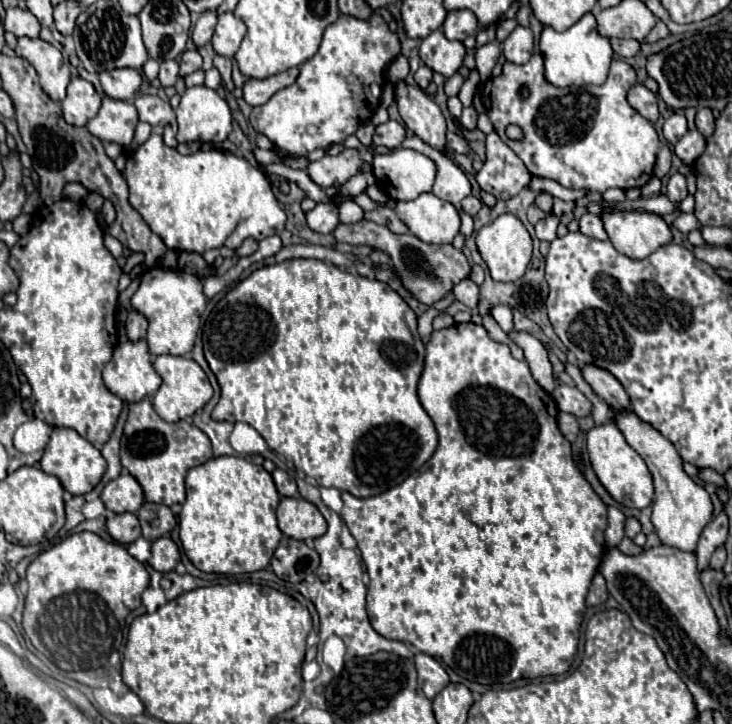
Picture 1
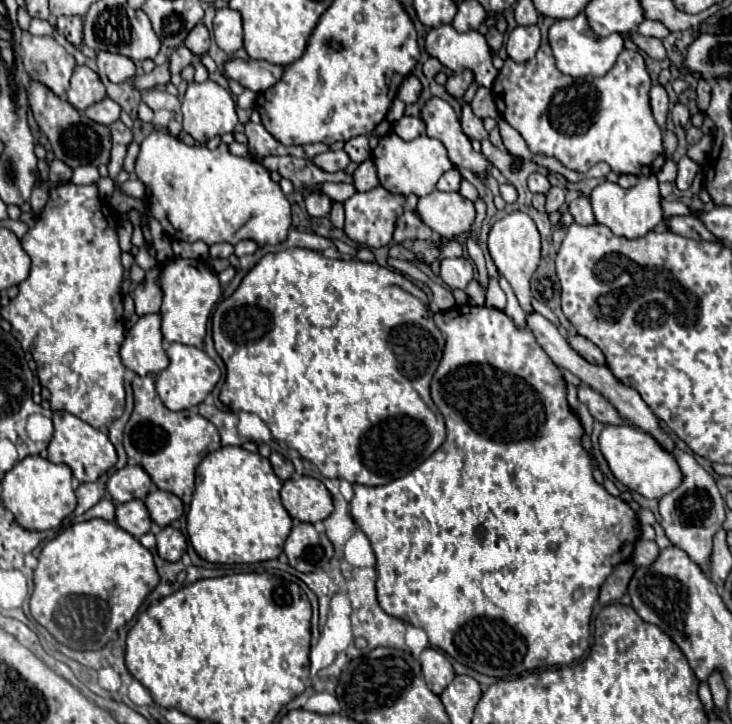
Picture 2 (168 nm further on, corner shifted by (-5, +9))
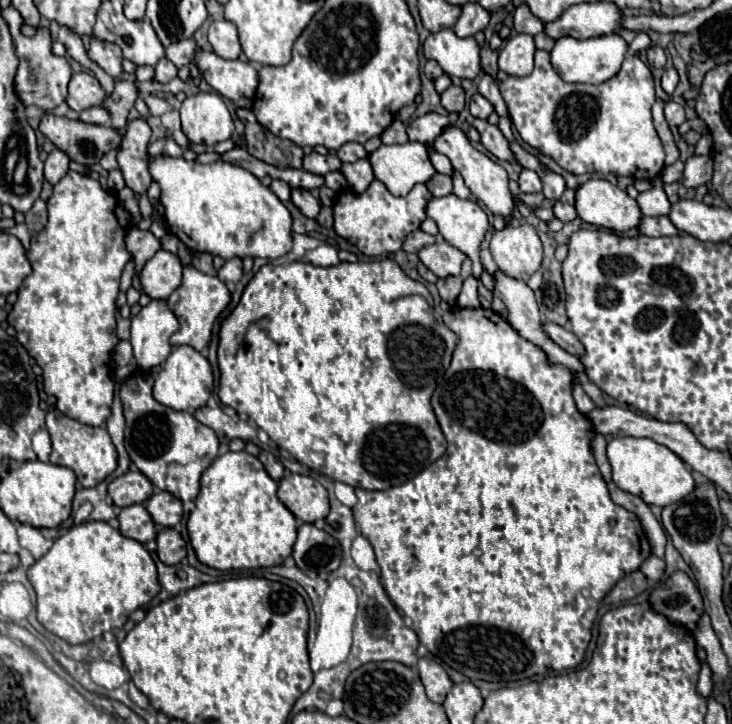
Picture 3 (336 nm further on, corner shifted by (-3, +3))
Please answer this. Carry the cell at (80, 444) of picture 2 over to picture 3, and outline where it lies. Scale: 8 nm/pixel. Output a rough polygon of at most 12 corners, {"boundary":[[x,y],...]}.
{"boundary":[[46,414],[50,462],[84,488],[116,470],[104,426]]}

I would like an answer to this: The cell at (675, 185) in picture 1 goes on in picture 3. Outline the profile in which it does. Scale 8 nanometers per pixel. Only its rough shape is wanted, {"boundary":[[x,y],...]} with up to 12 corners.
{"boundary":[[692,156],[684,168],[684,186],[712,180],[712,158]]}

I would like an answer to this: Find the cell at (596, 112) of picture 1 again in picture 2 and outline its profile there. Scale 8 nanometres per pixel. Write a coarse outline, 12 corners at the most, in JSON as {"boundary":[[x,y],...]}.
{"boundary":[[550,46],[508,58],[492,94],[530,152],[576,172],[658,174],[644,58],[602,78]]}

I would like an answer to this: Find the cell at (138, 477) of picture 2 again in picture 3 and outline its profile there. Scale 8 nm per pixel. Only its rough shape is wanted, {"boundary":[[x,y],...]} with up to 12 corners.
{"boundary":[[140,470],[108,484],[116,506],[146,502],[154,486]]}

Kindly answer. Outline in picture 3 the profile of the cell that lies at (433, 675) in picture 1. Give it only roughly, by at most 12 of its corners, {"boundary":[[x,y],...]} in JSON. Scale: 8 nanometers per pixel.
{"boundary":[[430,658],[418,660],[426,696],[442,704],[452,680]]}

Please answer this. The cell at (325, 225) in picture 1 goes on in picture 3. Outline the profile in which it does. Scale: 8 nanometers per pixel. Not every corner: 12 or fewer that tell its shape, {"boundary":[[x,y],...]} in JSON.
{"boundary":[[294,188],[292,202],[304,216],[316,218],[318,200],[308,190]]}

